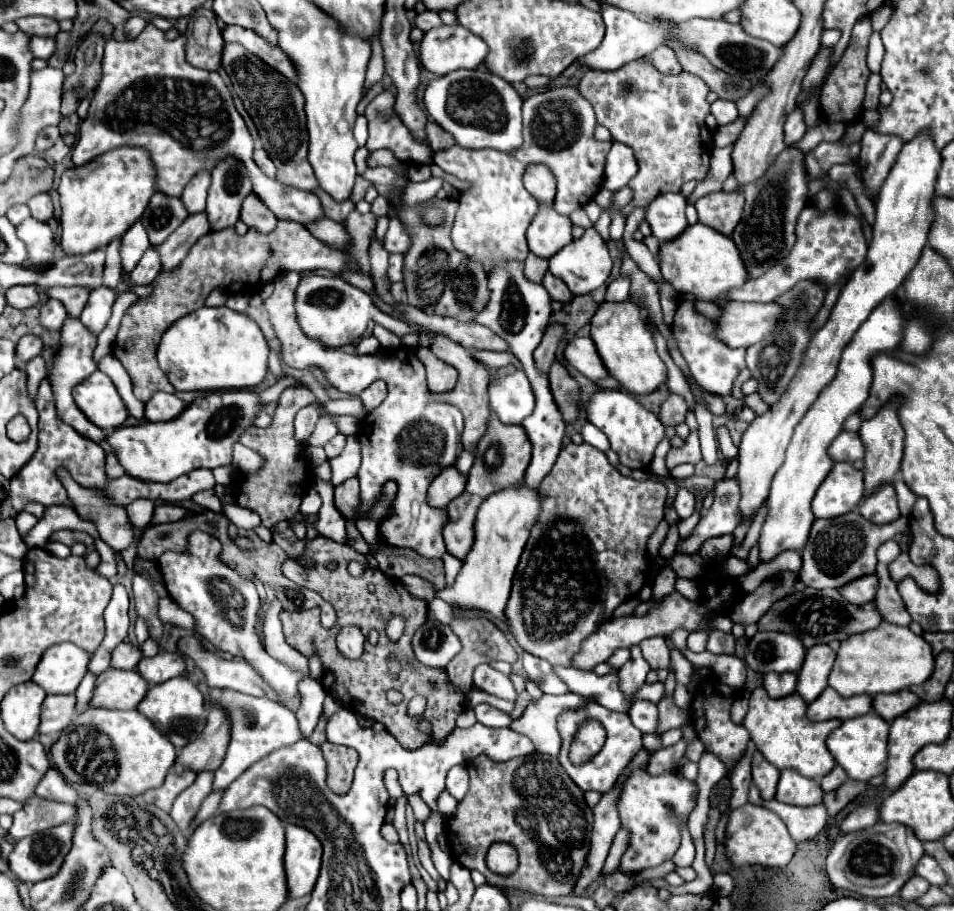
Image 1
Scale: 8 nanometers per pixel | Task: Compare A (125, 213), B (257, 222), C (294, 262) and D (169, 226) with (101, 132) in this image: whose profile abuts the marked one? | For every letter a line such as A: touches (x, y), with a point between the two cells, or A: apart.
A: touches (128, 146)
B: touches (265, 205)
C: touches (292, 220)
D: touches (166, 194)

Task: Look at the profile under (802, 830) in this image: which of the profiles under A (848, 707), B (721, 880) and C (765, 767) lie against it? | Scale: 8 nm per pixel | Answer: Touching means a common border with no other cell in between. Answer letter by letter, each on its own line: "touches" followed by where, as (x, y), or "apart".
A: apart
B: apart
C: touches (760, 793)

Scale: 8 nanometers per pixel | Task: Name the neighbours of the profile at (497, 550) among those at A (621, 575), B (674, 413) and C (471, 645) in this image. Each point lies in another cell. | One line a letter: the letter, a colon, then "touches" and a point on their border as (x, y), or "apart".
A: touches (521, 554)
B: apart
C: touches (468, 611)

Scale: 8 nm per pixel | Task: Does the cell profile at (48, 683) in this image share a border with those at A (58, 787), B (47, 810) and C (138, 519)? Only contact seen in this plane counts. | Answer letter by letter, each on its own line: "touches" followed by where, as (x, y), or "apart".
A: apart
B: apart
C: apart

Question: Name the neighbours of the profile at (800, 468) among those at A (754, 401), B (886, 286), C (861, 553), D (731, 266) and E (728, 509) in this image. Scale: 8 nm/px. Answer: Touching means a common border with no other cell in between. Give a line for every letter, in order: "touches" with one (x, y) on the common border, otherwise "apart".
A: apart
B: touches (820, 392)
C: touches (808, 537)
D: apart
E: apart

